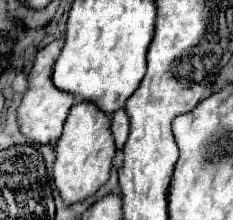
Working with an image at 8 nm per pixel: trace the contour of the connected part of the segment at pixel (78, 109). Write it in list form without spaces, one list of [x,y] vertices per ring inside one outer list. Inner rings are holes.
[[[77,102],[71,106],[69,116],[63,126],[63,134],[55,146],[57,158],[53,164],[53,180],[59,188],[61,198],[67,204],[81,202],[87,196],[95,194],[99,186],[109,180],[113,156],[115,156],[115,140],[111,132],[111,116],[99,110],[91,102]]]

